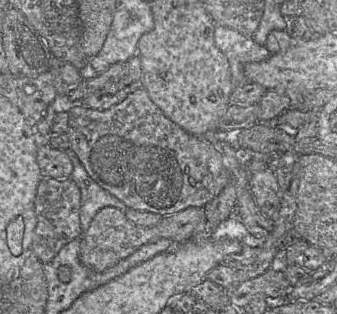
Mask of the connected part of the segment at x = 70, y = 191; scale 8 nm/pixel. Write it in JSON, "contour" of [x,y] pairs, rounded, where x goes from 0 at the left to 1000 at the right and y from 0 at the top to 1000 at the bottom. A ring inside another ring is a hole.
{"contour":[[[128,567],[119,576],[104,631],[110,717],[95,761],[95,806],[125,841],[148,834],[211,764],[243,752],[237,662],[240,608],[211,567]]]}

